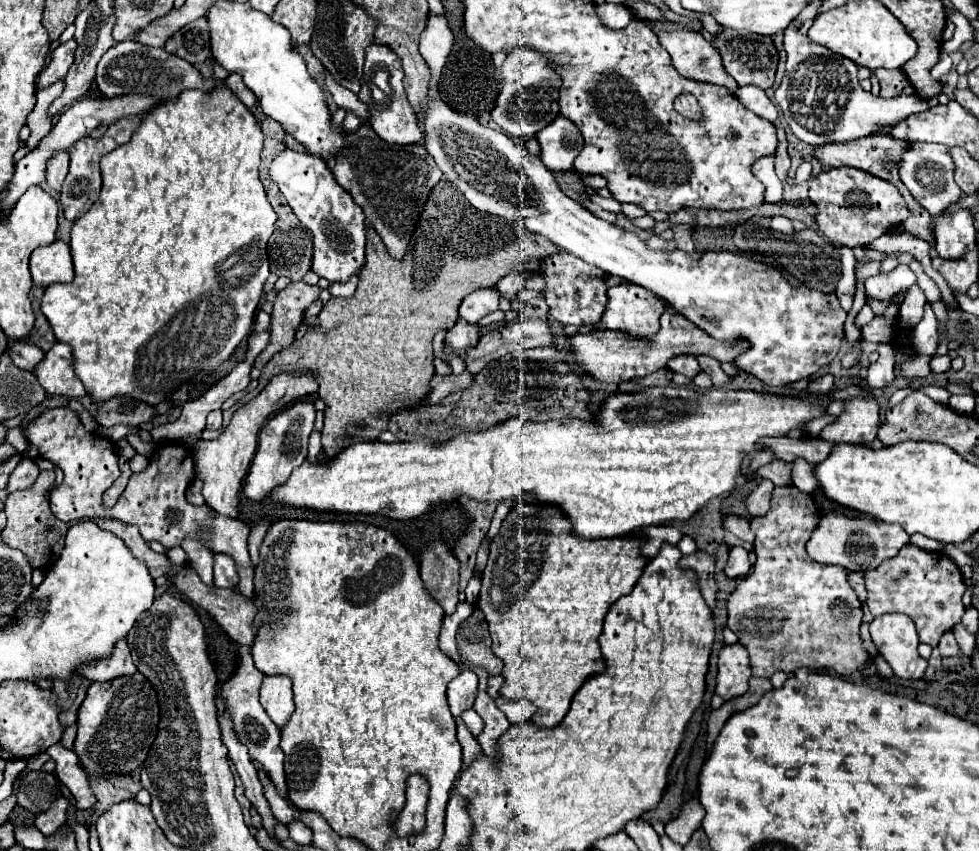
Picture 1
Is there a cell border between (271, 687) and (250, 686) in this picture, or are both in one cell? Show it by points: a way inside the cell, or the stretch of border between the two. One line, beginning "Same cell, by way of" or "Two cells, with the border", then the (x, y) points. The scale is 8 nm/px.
Two cells, with the border (265, 675), (260, 689), (259, 700), (266, 713), (270, 716), (270, 719), (280, 728)

